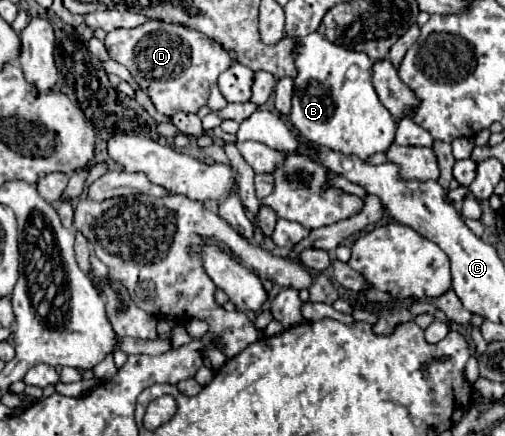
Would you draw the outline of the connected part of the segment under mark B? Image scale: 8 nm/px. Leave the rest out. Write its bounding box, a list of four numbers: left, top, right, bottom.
[289,32,397,160]

